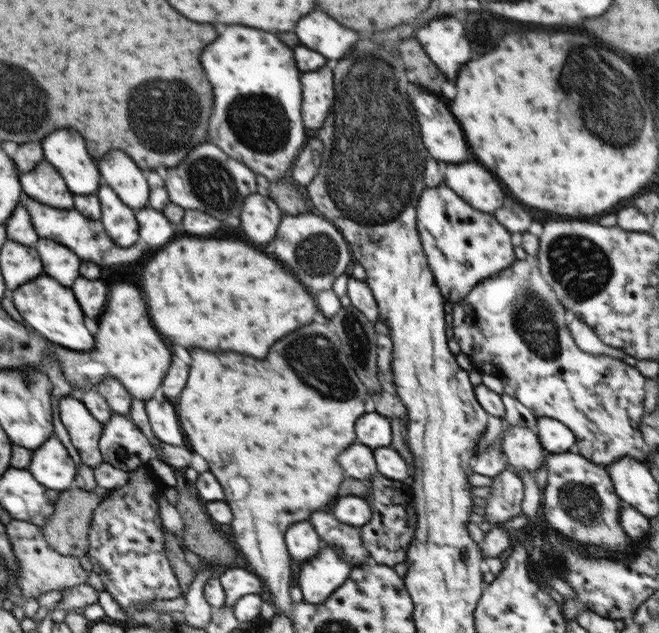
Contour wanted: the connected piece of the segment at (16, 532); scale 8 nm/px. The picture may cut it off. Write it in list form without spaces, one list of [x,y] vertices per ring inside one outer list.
[[[12,519],[6,526],[6,534],[10,534],[10,542],[14,542],[14,556],[18,558],[18,588],[24,600],[38,599],[50,590],[64,590],[86,582],[86,570],[80,566],[78,557],[62,556],[62,553],[53,549],[44,535],[41,527],[34,523]]]

